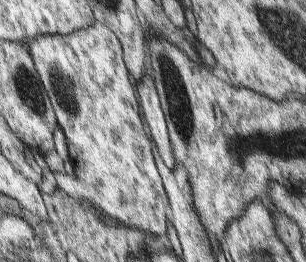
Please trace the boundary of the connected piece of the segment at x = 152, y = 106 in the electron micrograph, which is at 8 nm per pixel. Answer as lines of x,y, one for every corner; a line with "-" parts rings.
149,72
142,77
139,83
136,82
136,87
139,93
139,102
143,109
143,120
147,122
151,138
154,138
155,141
156,156
160,156
160,159
172,170
175,168
176,160
172,155
163,111

